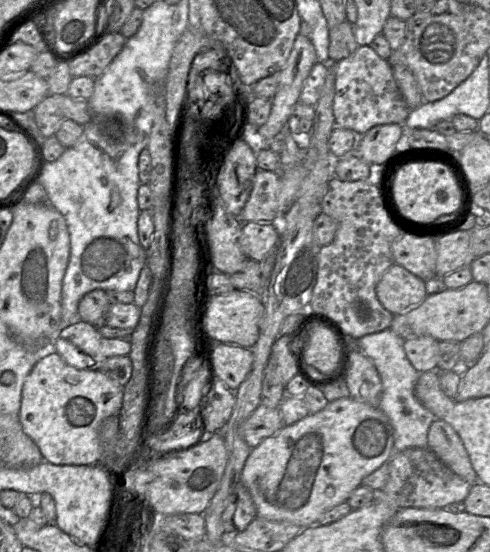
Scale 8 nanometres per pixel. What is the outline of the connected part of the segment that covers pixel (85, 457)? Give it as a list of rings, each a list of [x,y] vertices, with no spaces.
[[[51,352],[49,355],[43,357],[35,364],[24,382],[22,388],[19,421],[24,433],[37,445],[45,461],[54,465],[94,465],[97,464],[102,457],[102,446],[99,442],[98,427],[105,418],[112,415],[119,416],[120,410],[122,408],[123,391],[123,386],[98,369],[77,369],[67,364],[58,353]]]

